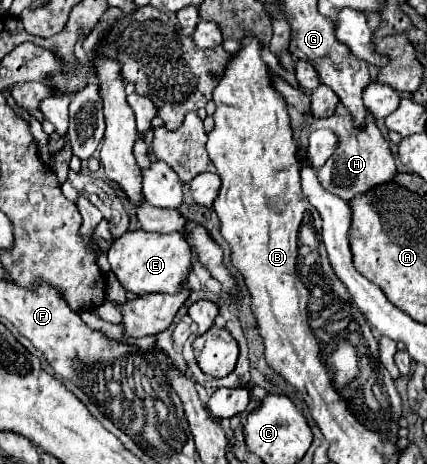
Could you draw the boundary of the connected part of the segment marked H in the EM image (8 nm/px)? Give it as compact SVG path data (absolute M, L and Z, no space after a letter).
M339 102L337 112L331 118L315 119L311 118L307 121L311 130L329 129L335 130L335 134L339 136L339 150L335 150L335 154L327 160L327 164L323 168L317 170L319 180L323 182L323 188L337 194L339 198L351 202L355 196L371 192L375 186L379 184L387 184L395 178L397 168L389 150L387 140L381 136L379 128L375 126L375 118L369 114L371 122L367 124L367 130L355 130L351 126L351 114L347 114L347 110L343 110L343 104Z

